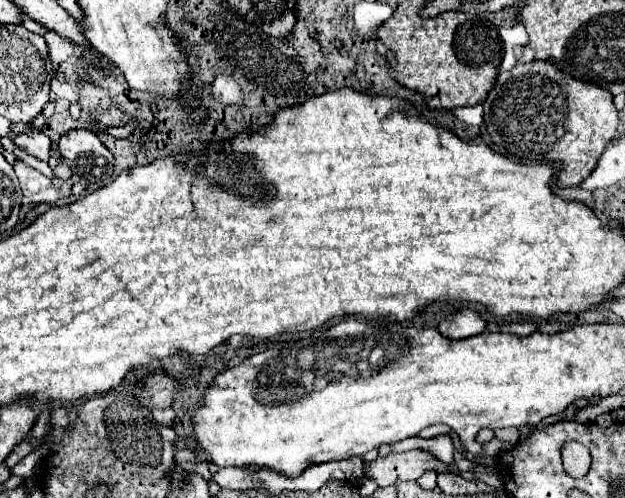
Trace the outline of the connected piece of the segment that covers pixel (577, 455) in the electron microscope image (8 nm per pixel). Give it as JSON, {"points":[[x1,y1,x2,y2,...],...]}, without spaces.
{"points":[[565,443,563,447,563,467,571,477,583,477,589,471,591,455,581,443]]}

